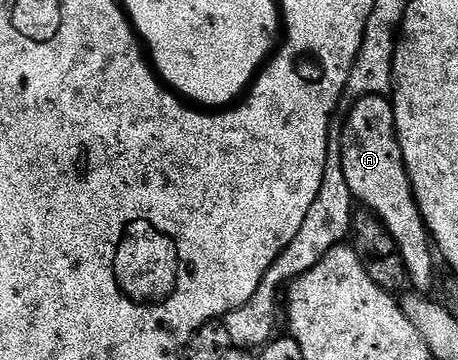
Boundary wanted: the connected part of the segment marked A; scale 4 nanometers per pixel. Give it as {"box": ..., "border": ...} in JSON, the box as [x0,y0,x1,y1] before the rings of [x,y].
{"box":[339,96,433,291],"border":[[[377,96],[357,98],[351,105],[352,111],[339,131],[342,136],[342,172],[346,172],[346,184],[350,184],[353,199],[363,209],[371,210],[380,218],[390,236],[394,236],[408,269],[411,285],[417,291],[427,291],[427,286],[432,282],[433,251],[430,249],[428,226],[420,214],[410,176],[406,172],[392,103],[387,97]]]}

